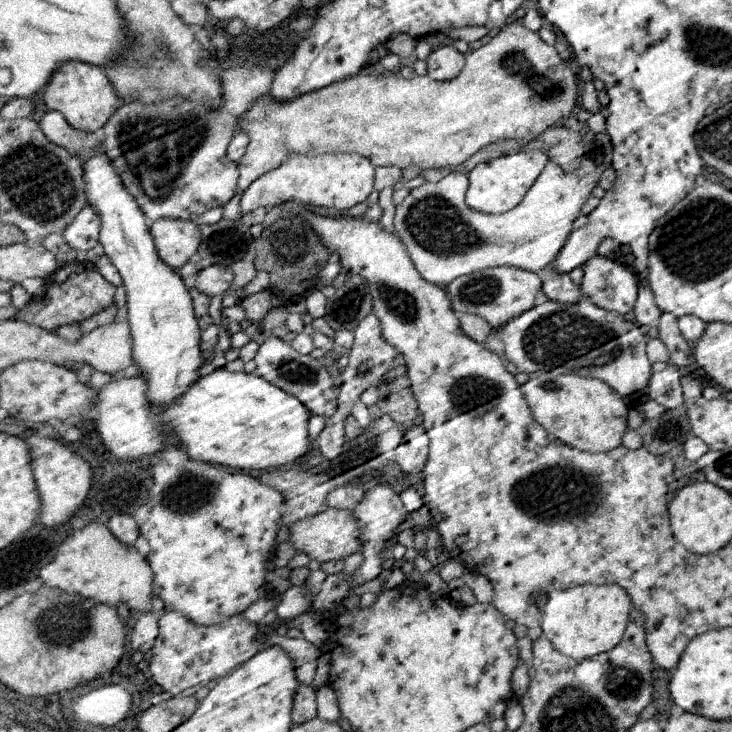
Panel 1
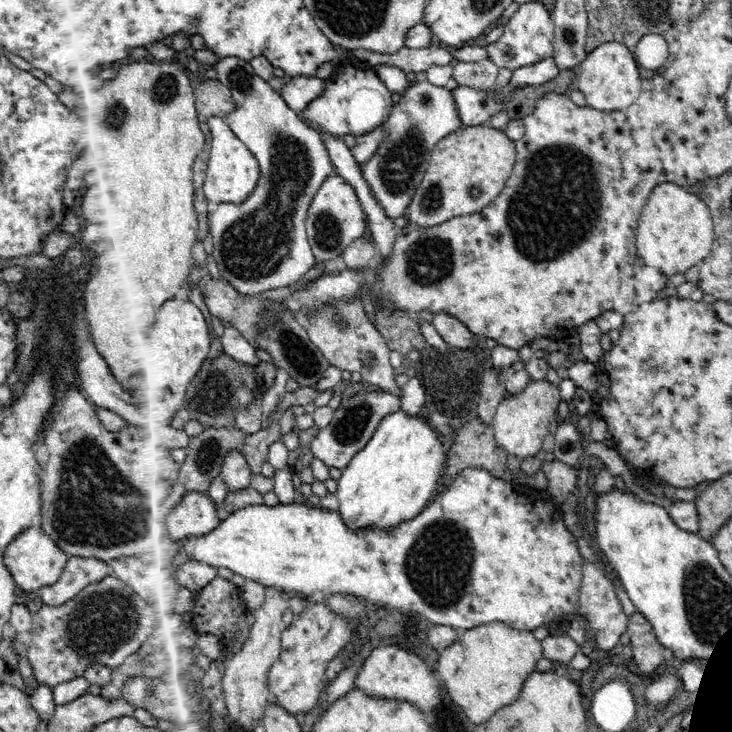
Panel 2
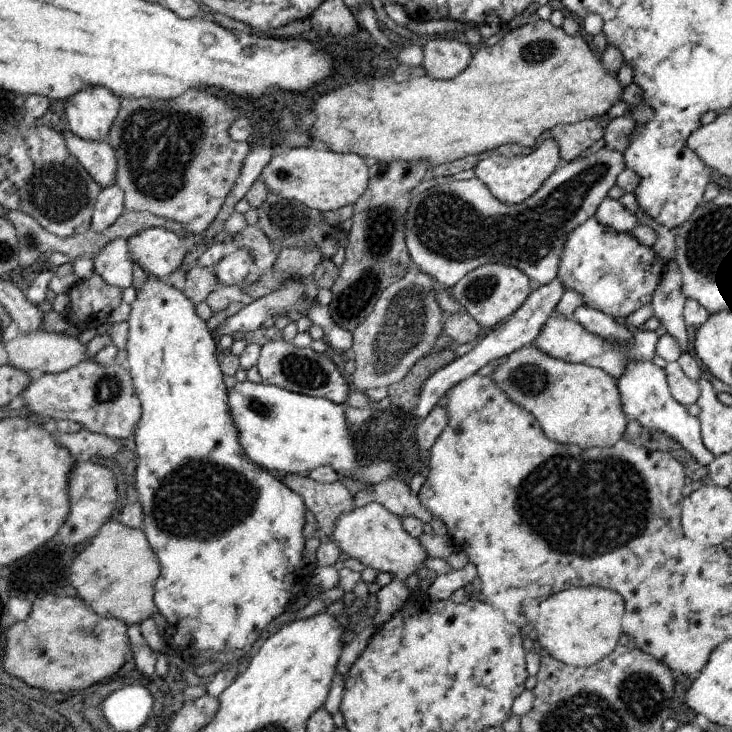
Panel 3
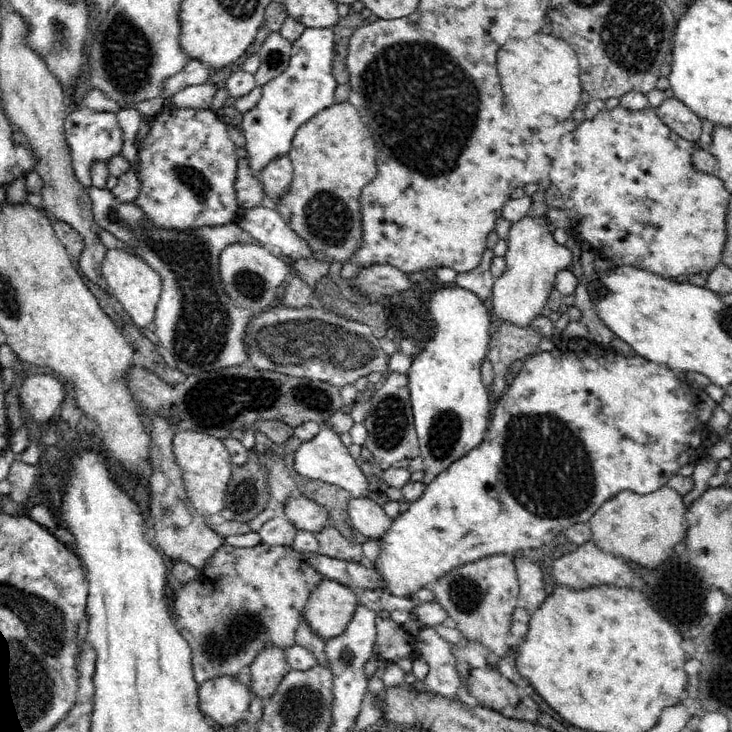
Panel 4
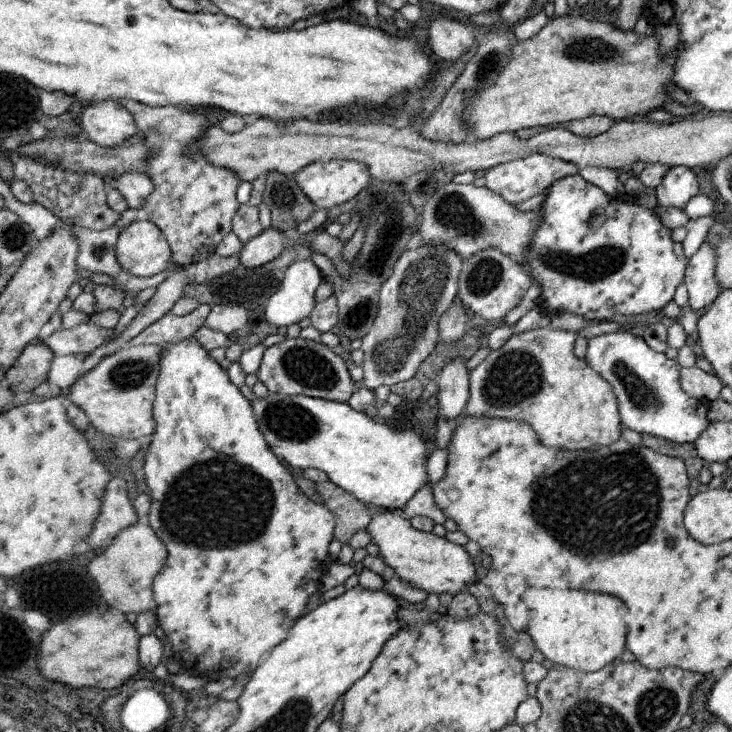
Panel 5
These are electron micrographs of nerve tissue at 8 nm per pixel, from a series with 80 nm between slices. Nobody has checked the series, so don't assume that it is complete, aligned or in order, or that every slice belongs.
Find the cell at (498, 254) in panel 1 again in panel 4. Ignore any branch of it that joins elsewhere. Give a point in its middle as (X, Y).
(196, 319)

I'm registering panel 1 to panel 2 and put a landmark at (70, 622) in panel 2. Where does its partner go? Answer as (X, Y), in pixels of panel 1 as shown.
(38, 157)

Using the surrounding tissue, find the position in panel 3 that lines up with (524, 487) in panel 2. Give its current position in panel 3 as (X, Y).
(293, 555)

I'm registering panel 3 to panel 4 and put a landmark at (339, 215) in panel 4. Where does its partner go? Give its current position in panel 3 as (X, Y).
(517, 391)

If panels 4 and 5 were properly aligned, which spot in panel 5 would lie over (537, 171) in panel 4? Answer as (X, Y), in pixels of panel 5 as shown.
(492, 593)

